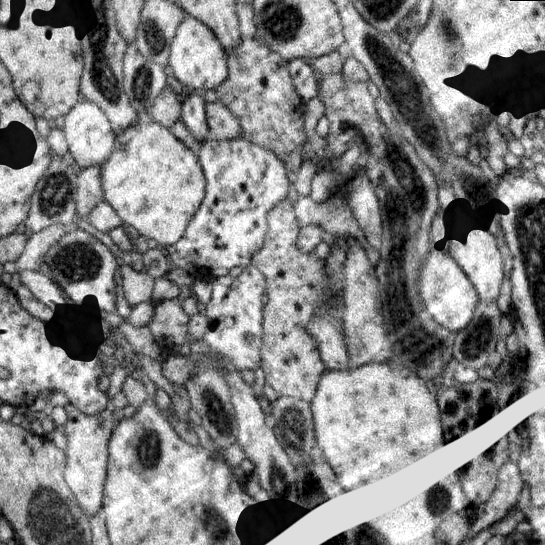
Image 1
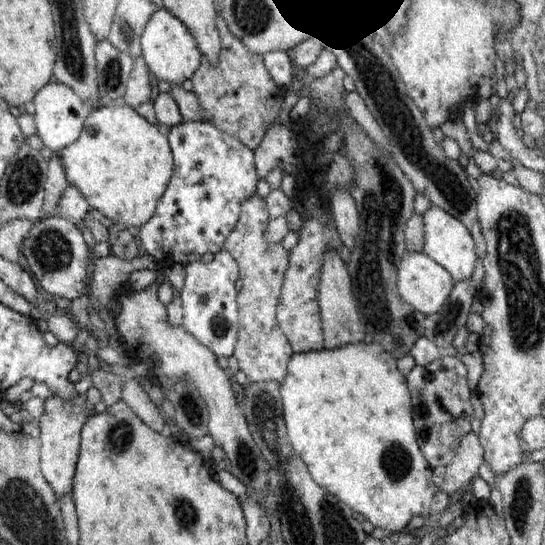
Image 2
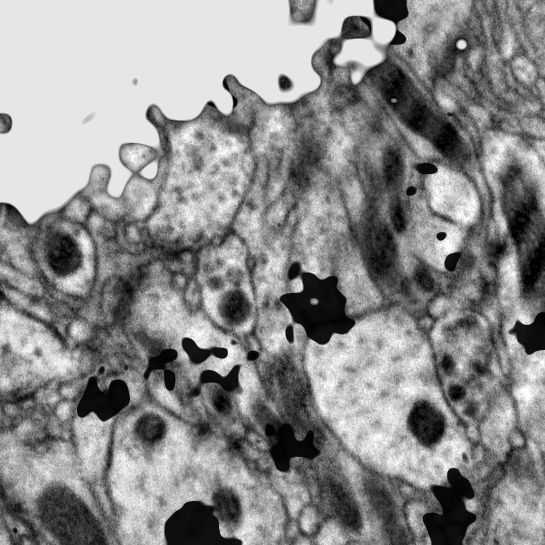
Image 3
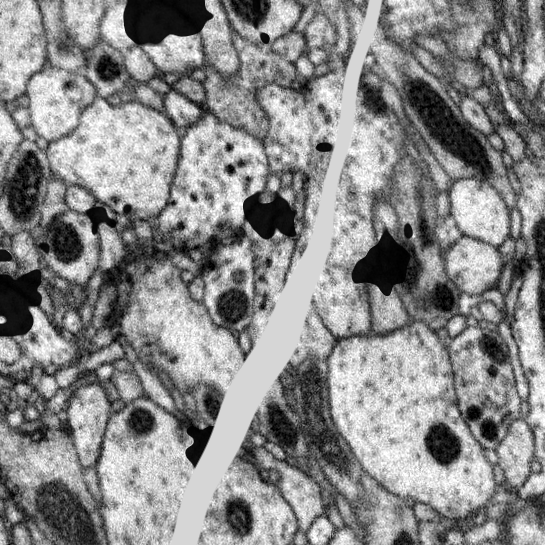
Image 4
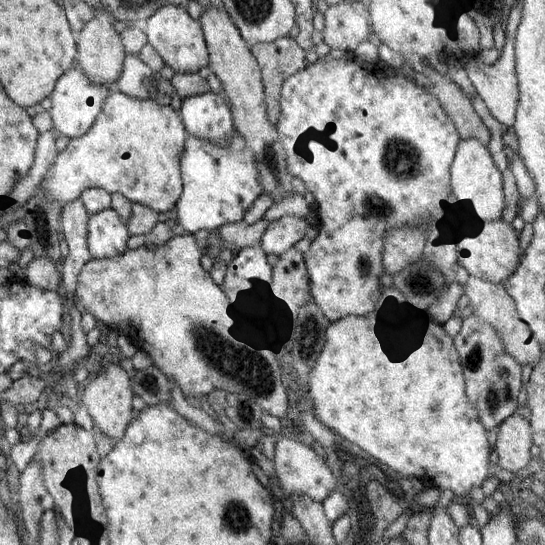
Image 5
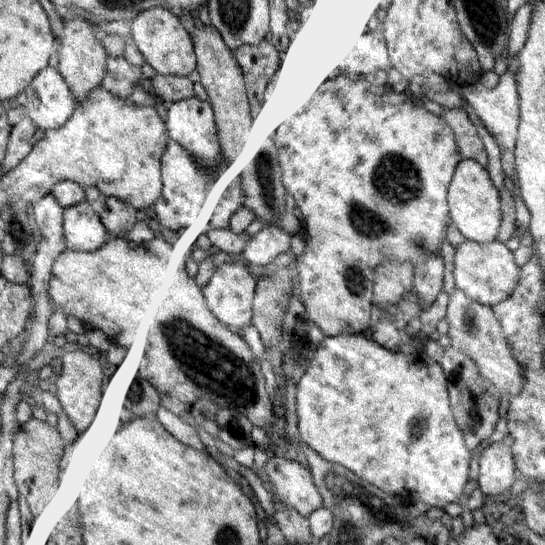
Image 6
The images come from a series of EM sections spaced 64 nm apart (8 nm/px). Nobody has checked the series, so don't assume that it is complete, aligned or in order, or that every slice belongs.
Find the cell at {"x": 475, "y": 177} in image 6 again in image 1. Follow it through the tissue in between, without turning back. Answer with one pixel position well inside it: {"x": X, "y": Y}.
{"x": 473, "y": 247}

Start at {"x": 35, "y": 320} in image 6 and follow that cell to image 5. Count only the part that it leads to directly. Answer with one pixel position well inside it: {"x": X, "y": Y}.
{"x": 75, "y": 217}

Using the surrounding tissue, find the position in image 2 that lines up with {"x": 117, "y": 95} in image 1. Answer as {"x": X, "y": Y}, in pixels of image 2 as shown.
{"x": 88, "y": 78}

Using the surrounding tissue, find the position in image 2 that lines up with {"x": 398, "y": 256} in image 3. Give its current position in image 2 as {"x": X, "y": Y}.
{"x": 386, "y": 294}

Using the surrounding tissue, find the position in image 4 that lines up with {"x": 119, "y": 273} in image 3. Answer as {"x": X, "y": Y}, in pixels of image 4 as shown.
{"x": 123, "y": 266}

